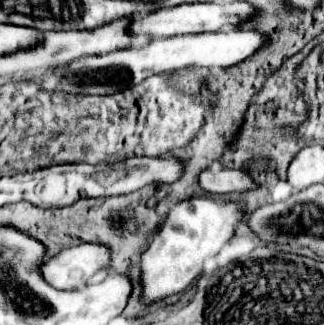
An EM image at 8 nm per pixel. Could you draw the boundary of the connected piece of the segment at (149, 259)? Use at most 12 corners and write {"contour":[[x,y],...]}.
{"contour":[[210,195],[174,205],[142,253],[142,303],[182,293],[242,221]]}

